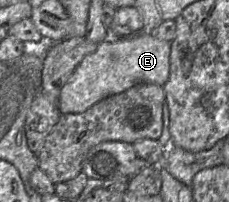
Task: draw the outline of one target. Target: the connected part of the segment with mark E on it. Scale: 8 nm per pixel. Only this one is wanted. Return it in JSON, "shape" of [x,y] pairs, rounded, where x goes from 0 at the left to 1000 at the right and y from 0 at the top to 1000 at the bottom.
{"shape":[[[616,158],[546,188],[472,188],[428,218],[419,252],[371,277],[266,441],[253,535],[266,564],[362,559],[441,495],[533,460],[607,411],[716,426],[738,391],[747,208]]]}

